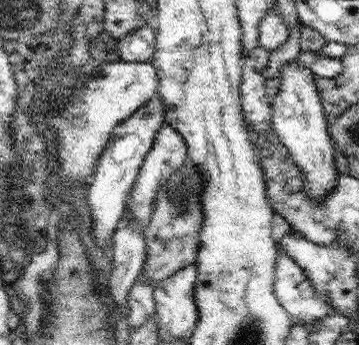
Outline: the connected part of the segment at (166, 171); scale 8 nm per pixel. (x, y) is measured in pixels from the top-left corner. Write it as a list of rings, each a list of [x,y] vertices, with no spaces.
[[[169,124],[162,125],[159,132],[155,135],[153,147],[145,155],[145,160],[143,165],[141,165],[141,172],[128,194],[128,210],[141,229],[145,230],[150,224],[152,213],[154,212],[153,202],[155,202],[159,186],[163,186],[163,183],[171,176],[173,171],[181,168],[183,164],[188,162],[187,151],[189,151],[187,150],[187,144],[181,138],[181,134],[175,128],[171,128]]]

